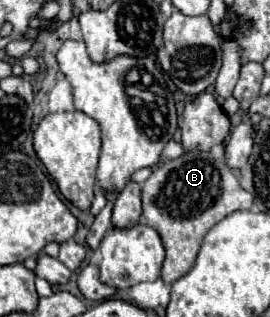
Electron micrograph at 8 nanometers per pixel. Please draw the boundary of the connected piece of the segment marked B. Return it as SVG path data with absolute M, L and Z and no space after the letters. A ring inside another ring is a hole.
M186 152L176 160L164 162L150 174L142 184L142 206L144 224L160 234L166 248L162 280L172 284L192 268L206 232L236 210L250 210L252 194L246 192L236 174L210 152Z

